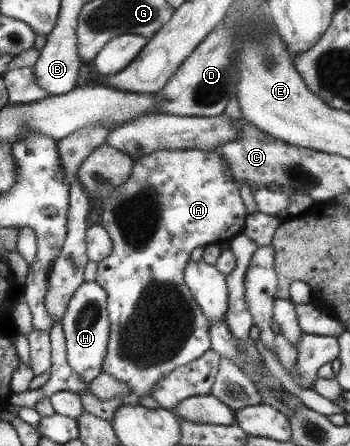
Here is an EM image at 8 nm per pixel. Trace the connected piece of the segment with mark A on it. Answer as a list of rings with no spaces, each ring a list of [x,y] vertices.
[[[196,149],[154,150],[138,157],[133,161],[133,171],[126,182],[112,189],[101,204],[93,206],[98,210],[97,224],[106,230],[112,245],[110,254],[96,263],[95,274],[98,286],[106,292],[109,320],[102,373],[126,385],[127,394],[104,402],[89,397],[88,392],[79,394],[79,398],[84,412],[110,424],[118,407],[138,406],[138,399],[149,396],[156,382],[209,350],[209,322],[184,284],[184,267],[193,248],[228,241],[240,233],[248,213],[224,159],[214,152]]]

